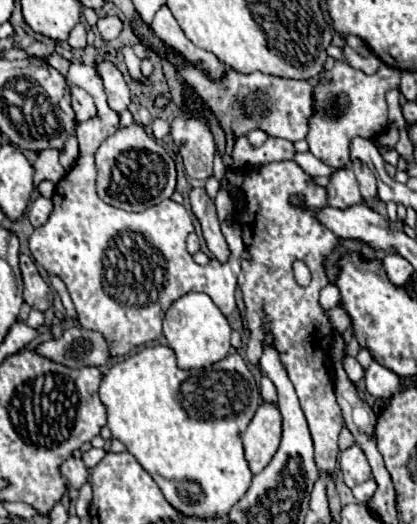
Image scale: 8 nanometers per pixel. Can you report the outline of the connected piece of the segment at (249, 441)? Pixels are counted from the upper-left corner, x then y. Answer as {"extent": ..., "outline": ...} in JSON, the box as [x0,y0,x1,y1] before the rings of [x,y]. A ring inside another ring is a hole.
{"extent":[243,404,281,474],"outline":[[[261,404],[243,434],[245,460],[253,474],[259,474],[275,456],[281,440],[281,416],[277,406]]]}

